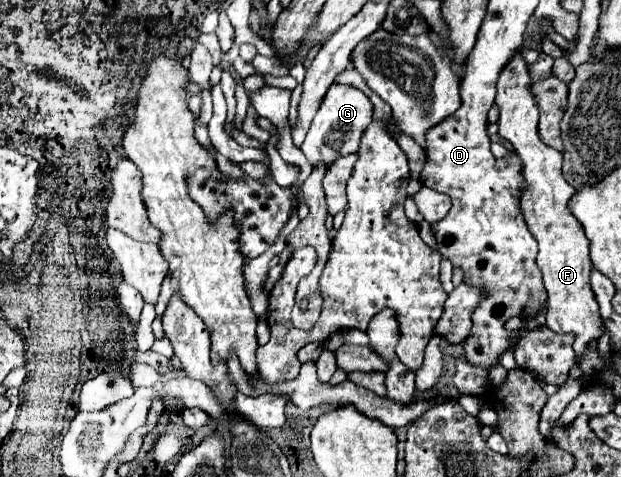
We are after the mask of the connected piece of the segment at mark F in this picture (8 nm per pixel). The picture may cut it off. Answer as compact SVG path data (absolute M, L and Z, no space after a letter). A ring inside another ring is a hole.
M517 53L511 59L511 63L501 71L497 83L495 105L499 105L501 109L497 125L499 125L499 135L511 141L515 153L521 157L523 177L529 183L527 191L523 191L521 197L521 209L529 231L539 243L537 265L543 273L545 289L549 295L545 325L553 333L573 333L575 335L573 351L577 353L577 359L581 359L581 355L585 355L585 351L589 349L589 343L599 341L599 337L605 333L605 325L589 283L589 273L591 273L589 241L585 237L581 223L573 217L567 205L569 199L575 195L575 189L563 179L561 173L563 155L539 139L537 133L539 109L529 85L531 85L531 77L527 73L527 63Z

